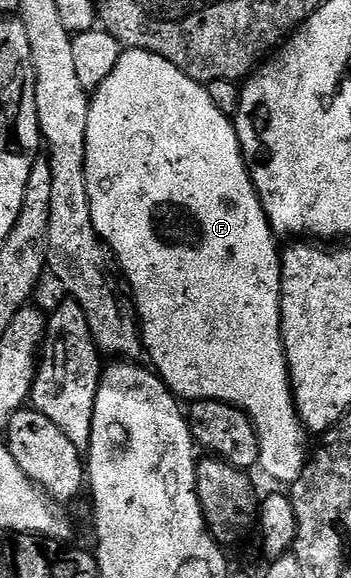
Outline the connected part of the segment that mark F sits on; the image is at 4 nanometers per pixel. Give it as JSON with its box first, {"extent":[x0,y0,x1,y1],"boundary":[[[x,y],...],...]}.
{"extent":[86,48,310,486],"boundary":[[[130,48],[121,51],[120,57],[118,58],[118,66],[114,66],[114,70],[110,70],[110,78],[106,78],[106,82],[102,82],[102,86],[98,86],[96,91],[91,93],[90,96],[88,117],[86,118],[86,194],[90,202],[90,214],[96,227],[96,234],[107,247],[108,244],[112,247],[112,252],[116,255],[116,260],[120,263],[120,268],[124,271],[124,276],[128,279],[129,286],[132,287],[132,296],[136,299],[134,311],[138,317],[140,335],[144,341],[144,352],[146,356],[152,359],[153,365],[151,364],[151,367],[154,369],[156,375],[164,381],[165,386],[172,391],[173,396],[179,398],[181,401],[221,400],[227,404],[233,404],[235,408],[241,408],[242,411],[246,412],[252,420],[252,425],[256,427],[256,433],[258,433],[260,438],[259,467],[261,469],[264,468],[265,474],[270,479],[281,480],[284,486],[292,485],[302,474],[305,464],[310,459],[310,447],[308,448],[307,438],[309,439],[309,437],[306,435],[306,429],[302,421],[300,421],[300,416],[296,412],[296,400],[292,396],[292,382],[288,378],[288,360],[284,357],[284,340],[280,337],[280,261],[282,259],[282,252],[279,247],[276,249],[276,243],[278,243],[277,237],[268,224],[268,216],[260,204],[260,196],[256,193],[256,188],[252,184],[248,167],[244,165],[244,155],[242,154],[240,143],[236,137],[235,123],[229,117],[225,116],[222,110],[218,110],[218,106],[214,106],[214,98],[210,98],[207,87],[200,84],[197,80],[191,80],[182,70],[178,70],[178,66],[174,66],[174,62],[170,62],[158,54],[147,52],[141,48]]]}

